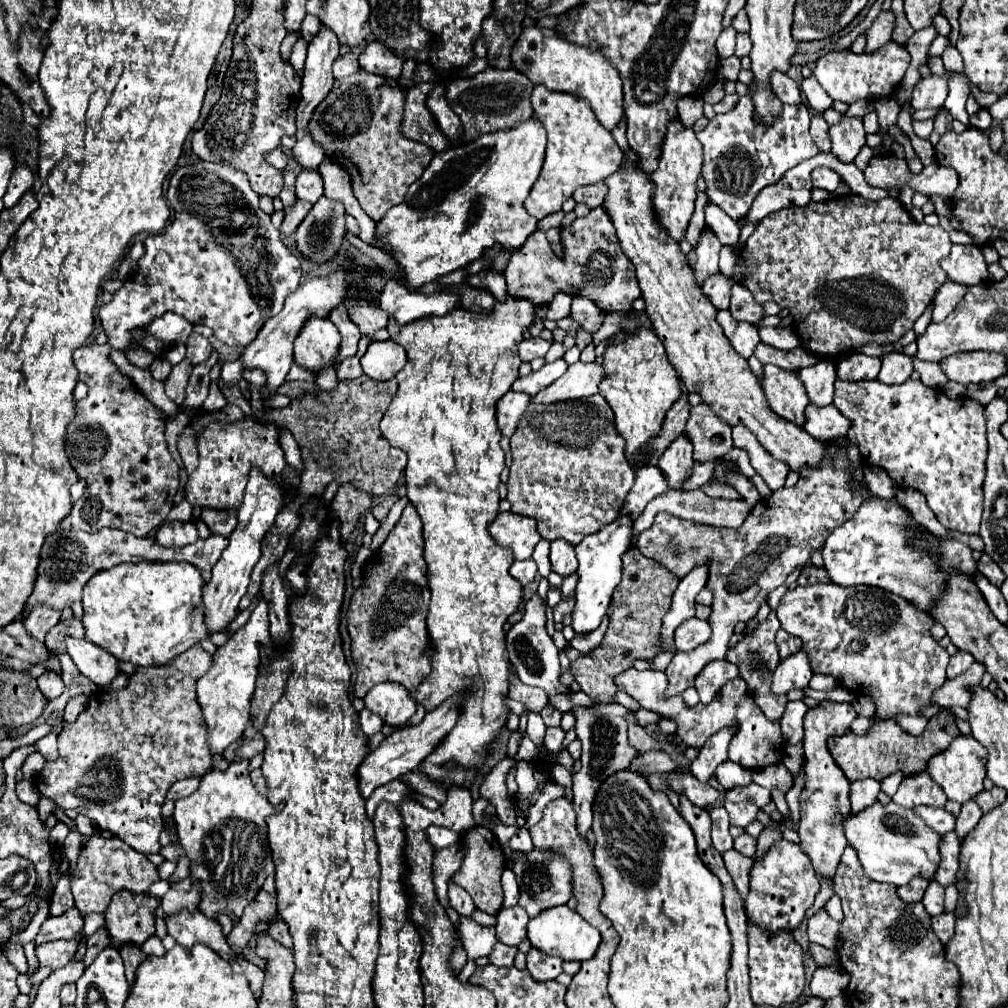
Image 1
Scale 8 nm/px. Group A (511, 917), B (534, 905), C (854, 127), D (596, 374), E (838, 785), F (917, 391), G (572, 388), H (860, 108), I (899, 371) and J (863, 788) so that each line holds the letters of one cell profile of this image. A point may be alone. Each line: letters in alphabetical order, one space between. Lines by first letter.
A
B
C
D G
E
F
H
I
J

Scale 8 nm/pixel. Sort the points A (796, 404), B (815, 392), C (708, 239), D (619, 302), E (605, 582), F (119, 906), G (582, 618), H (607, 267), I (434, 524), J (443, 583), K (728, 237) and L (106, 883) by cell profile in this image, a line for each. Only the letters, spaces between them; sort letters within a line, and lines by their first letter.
A
B
C
D H
E G
F
I J
K
L

